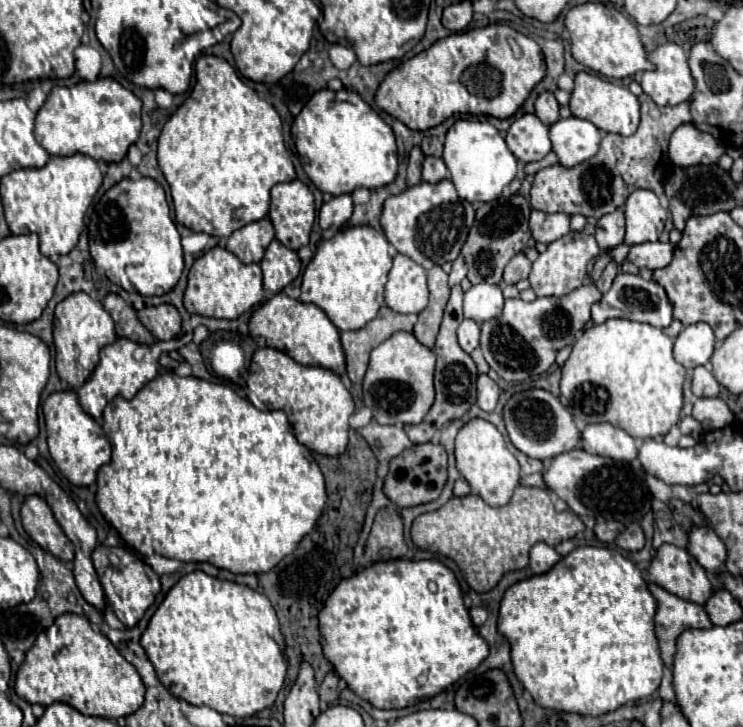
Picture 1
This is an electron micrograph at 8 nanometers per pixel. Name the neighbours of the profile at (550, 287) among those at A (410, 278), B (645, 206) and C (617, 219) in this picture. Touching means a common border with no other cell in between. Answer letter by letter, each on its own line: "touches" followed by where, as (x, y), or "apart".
A: apart
B: apart
C: touches (597, 243)

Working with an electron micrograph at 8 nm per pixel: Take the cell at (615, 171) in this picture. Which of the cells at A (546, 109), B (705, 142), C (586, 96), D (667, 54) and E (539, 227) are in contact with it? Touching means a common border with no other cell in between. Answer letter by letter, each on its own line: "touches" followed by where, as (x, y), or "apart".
A: apart
B: touches (680, 126)
C: touches (636, 128)
D: touches (664, 105)
E: touches (551, 212)

